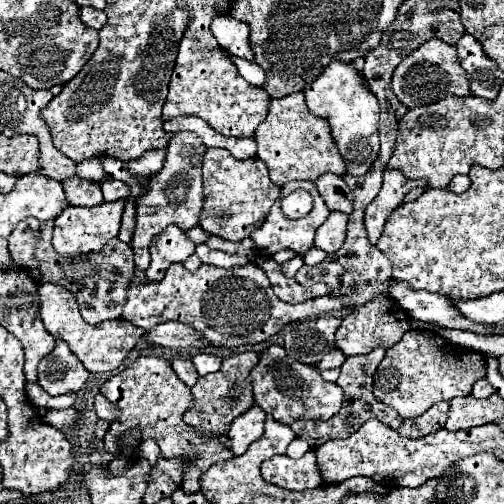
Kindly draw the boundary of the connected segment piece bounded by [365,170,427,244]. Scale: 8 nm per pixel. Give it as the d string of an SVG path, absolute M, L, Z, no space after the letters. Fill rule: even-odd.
M385 170L383 186L381 186L377 198L367 206L367 212L365 212L365 228L367 228L371 244L377 244L389 214L403 202L403 196L409 190L417 188L417 186L427 188L427 182L423 182L423 180L407 180L401 172Z

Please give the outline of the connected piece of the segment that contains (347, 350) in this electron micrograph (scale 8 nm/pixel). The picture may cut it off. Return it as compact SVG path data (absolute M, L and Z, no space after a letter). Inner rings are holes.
M381 296L373 302L369 302L367 306L355 308L347 318L343 318L341 328L335 334L335 338L337 338L335 346L345 356L359 356L359 354L367 354L379 346L391 348L393 344L397 344L403 338L403 334L407 330L411 330L409 328L409 316L403 312L403 308L399 308L399 304L395 304L395 300Z

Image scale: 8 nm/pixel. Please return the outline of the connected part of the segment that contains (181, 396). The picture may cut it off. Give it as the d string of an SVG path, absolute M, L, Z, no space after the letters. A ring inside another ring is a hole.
M139 356L123 372L119 372L119 374L111 376L107 382L103 382L101 394L105 398L109 398L121 410L119 420L115 420L111 424L109 432L103 438L105 450L111 454L117 454L119 438L129 430L135 430L135 428L141 430L143 440L151 438L159 444L163 458L187 456L193 460L193 464L189 464L185 468L183 486L181 486L189 494L199 492L199 476L203 472L207 472L215 462L233 458L233 452L229 452L229 448L223 446L223 442L219 442L217 438L201 436L183 422L183 414L193 406L193 396L191 396L191 390L177 378L171 364L163 358Z

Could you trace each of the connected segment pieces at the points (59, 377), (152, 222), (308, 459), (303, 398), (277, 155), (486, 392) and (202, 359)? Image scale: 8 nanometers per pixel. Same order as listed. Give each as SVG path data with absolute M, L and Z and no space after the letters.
M57 340L53 352L39 362L37 370L37 382L51 396L77 392L87 380L87 370L63 340Z
M177 132L167 148L167 158L163 168L149 176L149 184L145 194L137 200L137 228L133 234L131 248L135 252L135 266L139 270L147 270L149 266L149 242L169 224L179 226L183 232L199 224L199 212L203 208L203 178L201 178L201 164L207 146L199 136L191 132Z
M309 450L301 460L289 456L273 456L261 464L263 480L287 488L287 490L307 490L321 486L319 468L315 470L315 450Z
M269 346L261 354L259 364L251 370L251 376L255 404L281 424L293 424L307 412L313 412L313 420L327 420L341 408L343 390L337 384L325 382L315 366L291 360L281 346Z
M295 92L277 100L271 100L269 114L255 132L257 156L267 164L273 184L283 186L293 180L317 180L321 174L331 172L343 176L347 166L333 142L327 120L309 112L303 92Z
M481 378L475 386L473 386L473 392L471 392L475 398L485 398L485 396L491 396L493 394L493 388L491 388L491 384L487 382L487 378Z
M199 352L199 354L195 354L191 360L193 360L193 364L195 364L195 368L197 368L197 372L199 372L201 376L211 374L211 372L217 372L217 370L221 368L221 358L219 358L219 356L213 356L213 354Z

